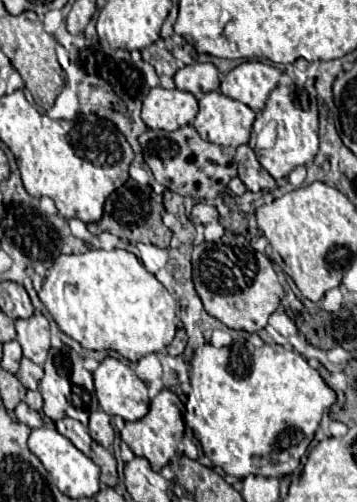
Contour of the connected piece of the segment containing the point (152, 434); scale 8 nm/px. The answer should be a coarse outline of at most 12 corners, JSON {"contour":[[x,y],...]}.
{"contour":[[165,388],[121,440],[159,472],[183,438],[185,405]]}

